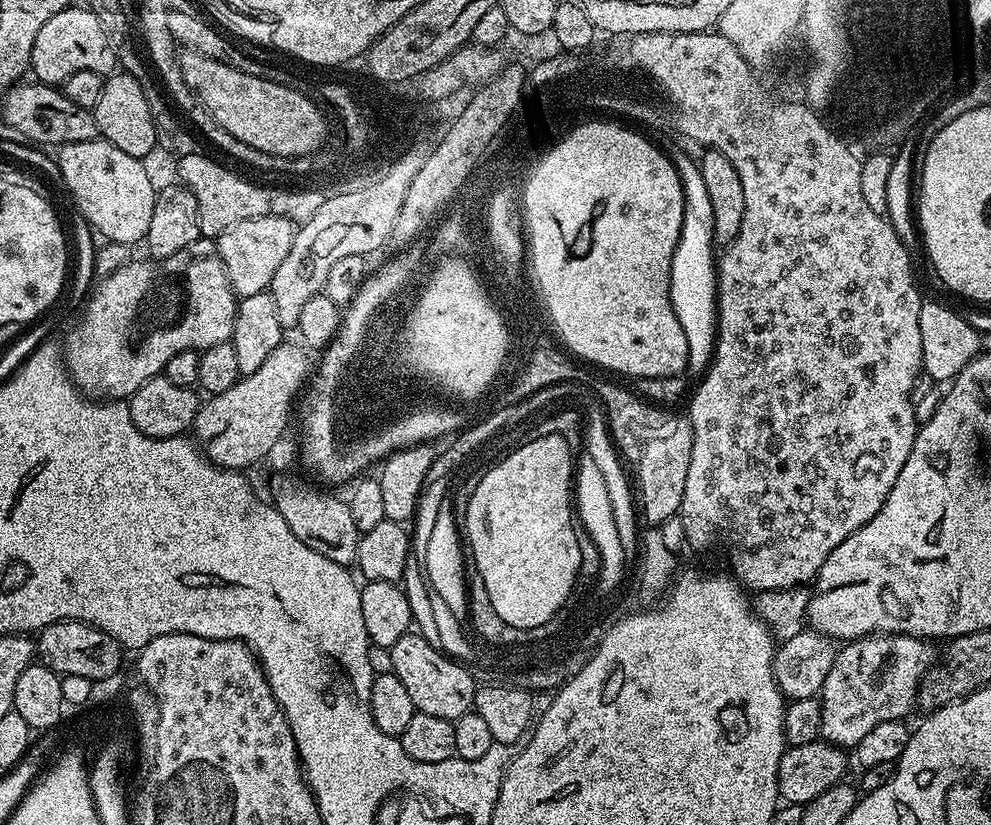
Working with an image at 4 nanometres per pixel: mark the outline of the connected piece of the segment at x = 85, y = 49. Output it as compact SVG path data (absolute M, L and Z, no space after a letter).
M73 6L54 14L42 30L38 30L38 38L34 42L30 72L39 83L53 86L63 85L70 74L78 74L78 70L94 70L108 74L117 67L116 55L106 38L106 30L102 30L102 22L87 7Z

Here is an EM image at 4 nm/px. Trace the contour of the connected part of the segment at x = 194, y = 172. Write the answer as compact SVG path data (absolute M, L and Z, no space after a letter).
M203 151L186 154L175 161L179 183L191 190L198 202L200 234L204 238L221 236L227 228L238 222L269 215L272 210L272 192L262 185L223 168L216 160L203 156Z

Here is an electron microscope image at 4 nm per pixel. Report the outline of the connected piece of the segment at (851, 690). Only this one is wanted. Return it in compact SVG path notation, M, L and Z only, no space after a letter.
M897 632L847 641L837 651L826 682L822 682L818 697L822 706L821 737L829 744L852 750L878 722L904 720L907 712L917 707L920 683L934 663L931 646L927 639Z

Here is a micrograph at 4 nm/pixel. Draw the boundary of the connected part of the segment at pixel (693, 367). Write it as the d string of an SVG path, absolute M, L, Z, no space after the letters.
M684 152L671 153L672 165L680 176L684 191L684 213L678 246L672 259L672 281L670 298L678 322L682 322L682 334L686 334L689 373L703 374L712 362L716 346L716 282L718 279L718 260L712 257L714 249L714 214L710 210L710 197L702 182L702 170L695 159L691 160Z

